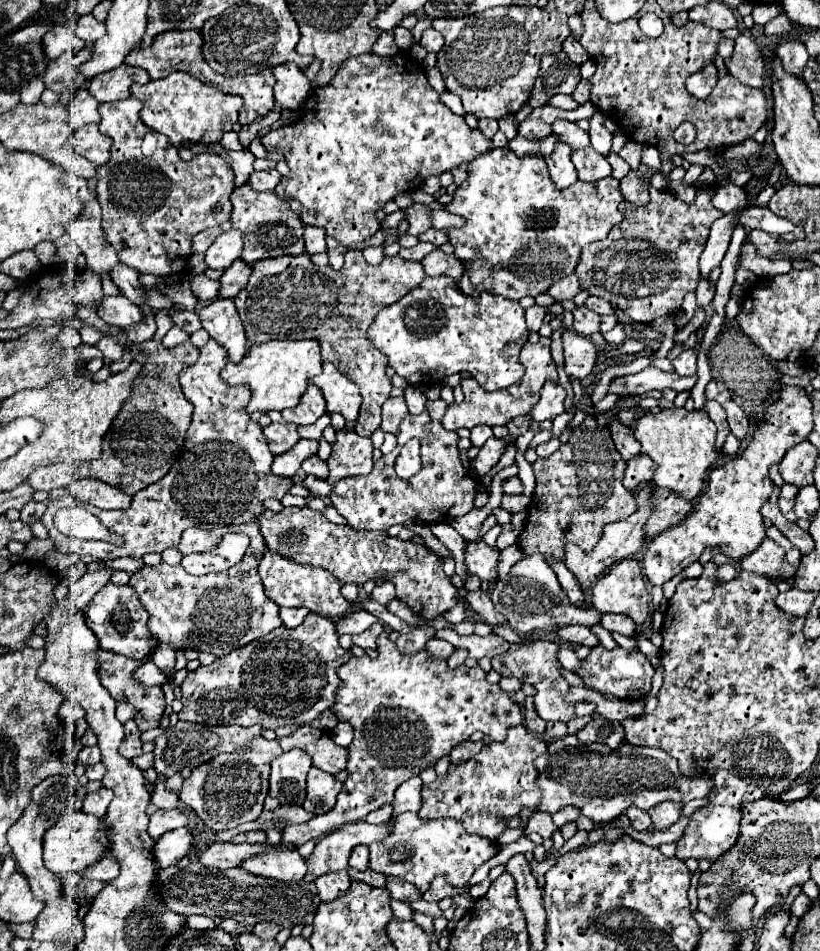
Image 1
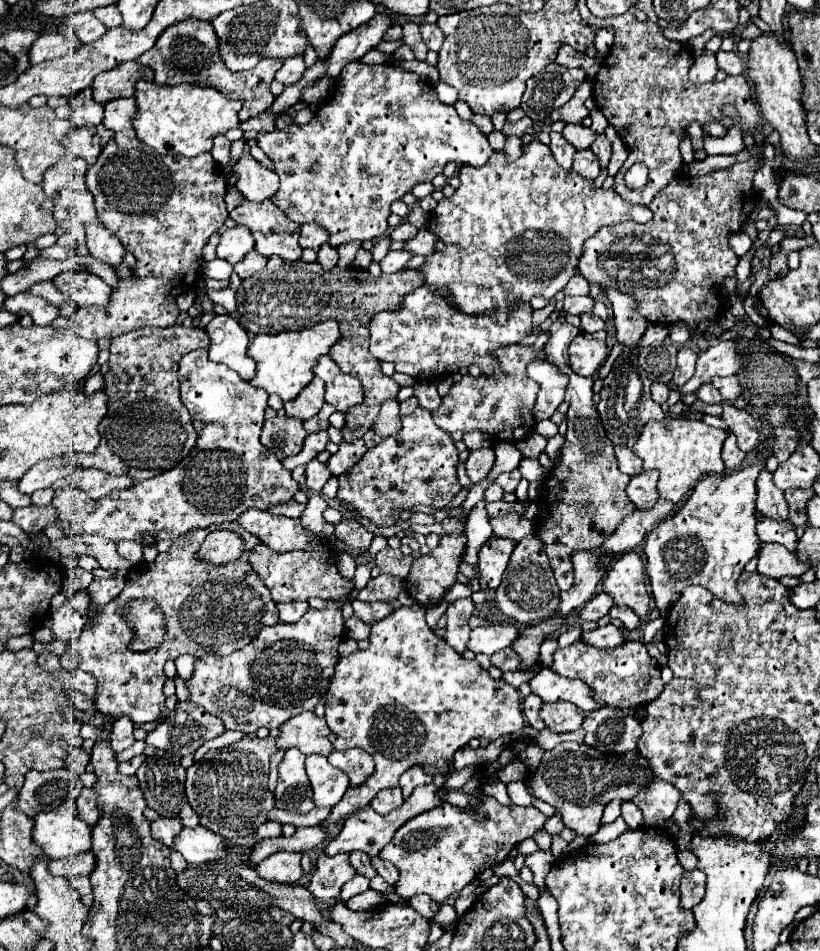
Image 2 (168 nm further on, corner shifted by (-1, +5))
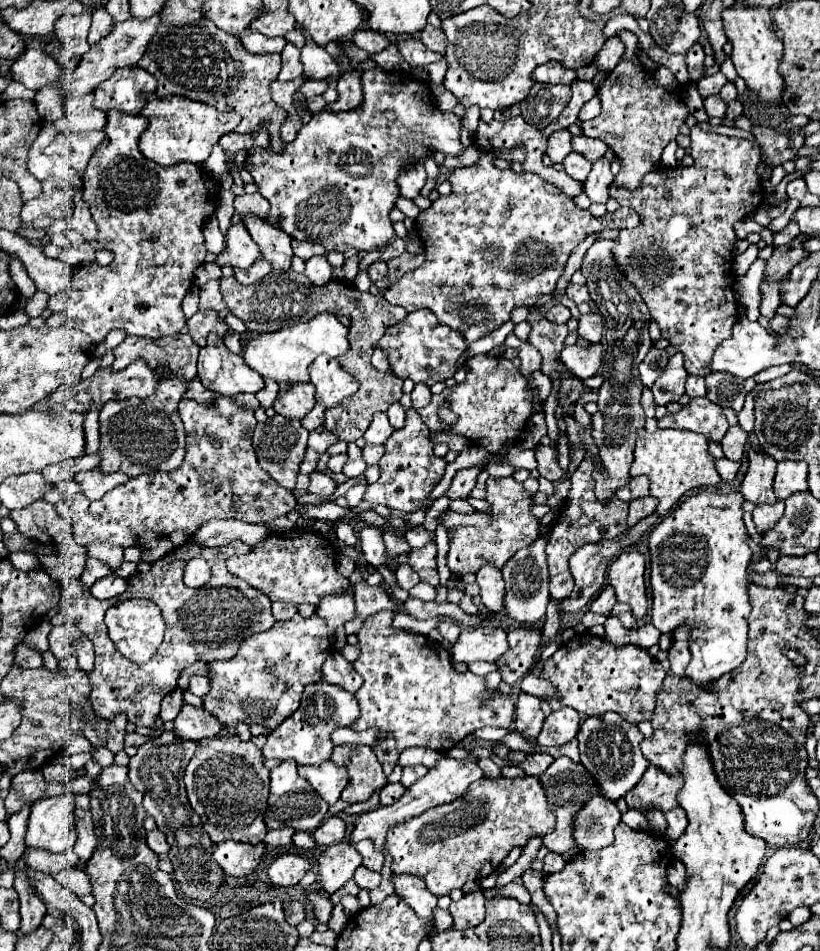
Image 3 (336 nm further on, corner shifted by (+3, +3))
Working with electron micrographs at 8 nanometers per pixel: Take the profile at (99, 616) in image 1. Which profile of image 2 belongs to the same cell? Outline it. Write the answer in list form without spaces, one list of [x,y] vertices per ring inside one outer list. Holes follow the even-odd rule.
[[[109,577],[109,579],[93,579],[93,583],[89,585],[89,597],[93,601],[93,605],[103,607],[105,603],[113,601],[121,589],[125,587],[125,579],[123,577]]]

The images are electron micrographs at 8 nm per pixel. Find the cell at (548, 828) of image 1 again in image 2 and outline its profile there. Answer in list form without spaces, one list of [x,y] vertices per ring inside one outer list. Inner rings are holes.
[[[537,851],[537,853],[533,853],[533,855],[529,855],[527,859],[525,859],[525,865],[533,871],[533,875],[535,875],[535,885],[537,887],[545,887],[545,877],[547,877],[547,873],[549,873],[549,869],[551,869],[551,863],[555,863],[555,857],[551,855],[551,853],[545,853],[545,851]]]

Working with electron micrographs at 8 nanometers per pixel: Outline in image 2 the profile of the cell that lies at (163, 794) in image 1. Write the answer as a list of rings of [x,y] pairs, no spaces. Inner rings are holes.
[[[161,749],[155,751],[153,757],[147,757],[145,763],[137,769],[137,779],[141,785],[141,791],[145,795],[147,807],[153,811],[159,811],[161,817],[179,817],[183,827],[197,827],[199,817],[191,809],[187,797],[185,797],[185,769],[181,767],[181,757],[173,757],[171,753],[165,753]]]

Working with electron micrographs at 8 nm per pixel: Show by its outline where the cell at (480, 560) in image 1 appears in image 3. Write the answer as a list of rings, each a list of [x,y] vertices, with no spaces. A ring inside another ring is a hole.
[[[485,563],[477,571],[477,585],[481,587],[481,601],[491,613],[503,611],[503,577],[493,563]]]

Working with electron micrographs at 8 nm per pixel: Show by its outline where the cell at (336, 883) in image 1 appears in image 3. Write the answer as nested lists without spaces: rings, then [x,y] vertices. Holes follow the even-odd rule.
[[[347,841],[327,847],[319,859],[319,881],[325,893],[335,893],[349,879],[353,879],[353,871],[361,865],[361,855]]]

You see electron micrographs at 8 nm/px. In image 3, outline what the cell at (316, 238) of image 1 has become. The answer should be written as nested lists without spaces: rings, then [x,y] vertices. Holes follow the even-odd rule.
[[[293,239],[293,241],[291,241],[291,245],[293,245],[293,253],[295,253],[297,257],[305,259],[305,261],[307,261],[309,257],[313,257],[313,255],[327,255],[325,247],[317,245],[317,243],[309,243],[309,241]]]

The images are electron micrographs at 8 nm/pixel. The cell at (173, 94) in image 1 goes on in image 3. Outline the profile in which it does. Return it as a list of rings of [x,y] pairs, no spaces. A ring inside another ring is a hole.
[[[143,93],[143,99],[145,107],[141,115],[149,119],[149,125],[139,139],[139,151],[159,165],[173,165],[179,161],[203,163],[211,153],[211,145],[221,135],[233,131],[241,121],[239,113],[235,111],[223,113],[213,105],[191,101],[189,97],[181,95],[157,97],[155,93]]]

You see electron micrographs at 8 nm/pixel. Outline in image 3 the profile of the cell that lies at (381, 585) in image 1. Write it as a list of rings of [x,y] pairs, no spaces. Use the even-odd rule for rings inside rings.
[[[365,527],[359,533],[359,541],[361,541],[361,551],[365,555],[365,561],[375,569],[379,569],[381,565],[389,565],[391,561],[397,561],[401,565],[401,563],[407,563],[409,559],[409,553],[401,553],[397,557],[391,557],[387,553],[385,543],[383,543],[383,529]]]

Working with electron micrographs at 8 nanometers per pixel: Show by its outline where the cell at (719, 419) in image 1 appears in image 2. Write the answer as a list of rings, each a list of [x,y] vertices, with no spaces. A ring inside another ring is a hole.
[[[709,383],[709,385],[701,385],[701,389],[697,389],[697,399],[699,401],[705,401],[705,403],[709,403],[709,405],[713,405],[713,403],[717,403],[717,401],[721,401],[721,395],[719,395],[719,391]]]

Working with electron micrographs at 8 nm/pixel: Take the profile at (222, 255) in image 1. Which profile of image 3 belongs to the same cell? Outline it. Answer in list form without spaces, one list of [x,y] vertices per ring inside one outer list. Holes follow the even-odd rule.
[[[243,223],[231,225],[225,235],[225,251],[217,255],[219,267],[249,267],[257,257],[261,257],[261,251],[257,243],[251,239],[251,235],[245,231]]]

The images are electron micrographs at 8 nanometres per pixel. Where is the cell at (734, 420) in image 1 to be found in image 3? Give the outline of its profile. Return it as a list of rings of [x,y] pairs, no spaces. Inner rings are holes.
[[[739,425],[729,427],[725,437],[723,437],[723,441],[721,441],[725,457],[731,459],[731,461],[741,461],[747,441],[749,441],[749,433],[747,431],[743,431]]]

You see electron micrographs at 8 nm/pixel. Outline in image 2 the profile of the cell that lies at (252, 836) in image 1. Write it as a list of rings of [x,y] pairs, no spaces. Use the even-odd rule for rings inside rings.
[[[267,821],[267,823],[261,825],[261,829],[257,829],[257,833],[263,833],[263,835],[259,835],[261,839],[279,837],[279,835],[281,835],[281,823],[277,823],[277,821]]]

